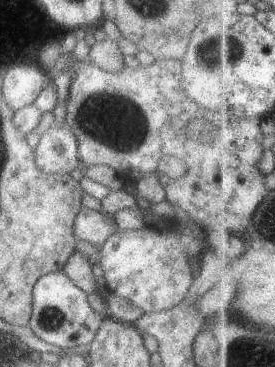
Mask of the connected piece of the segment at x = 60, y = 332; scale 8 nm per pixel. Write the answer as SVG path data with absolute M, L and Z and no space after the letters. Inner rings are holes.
M63 271L49 273L33 285L31 291L31 318L28 329L41 341L64 350L86 348L103 322L105 311L94 312L87 302L87 295L76 287Z

